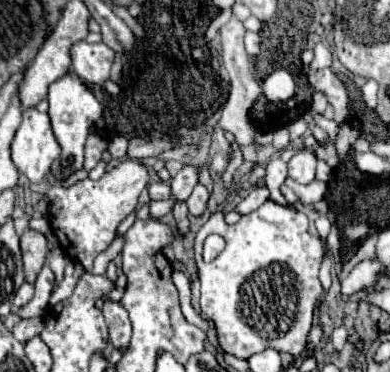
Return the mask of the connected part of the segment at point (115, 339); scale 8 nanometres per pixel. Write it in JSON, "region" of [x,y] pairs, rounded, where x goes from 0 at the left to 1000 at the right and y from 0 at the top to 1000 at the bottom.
{"region":[[[272,812],[262,823],[262,839],[272,855],[277,887],[282,887],[282,919],[297,935],[323,930],[333,919],[333,903],[338,903],[338,871],[328,855],[328,839],[297,812]]]}

